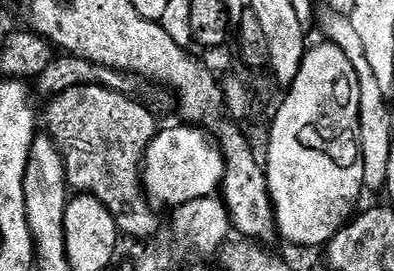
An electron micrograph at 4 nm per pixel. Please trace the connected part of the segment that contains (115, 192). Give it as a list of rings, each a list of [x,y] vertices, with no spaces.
[[[82,85],[58,94],[47,109],[46,132],[54,139],[63,154],[67,184],[72,190],[95,197],[114,217],[119,231],[135,239],[153,239],[159,233],[161,221],[149,213],[150,204],[143,198],[141,169],[143,156],[149,143],[155,138],[157,124],[155,117],[143,105],[138,105],[132,96],[117,91],[109,91],[100,85]]]

